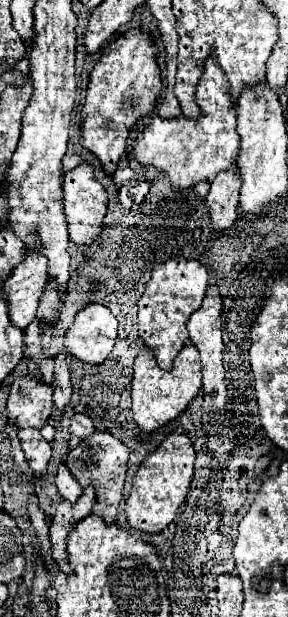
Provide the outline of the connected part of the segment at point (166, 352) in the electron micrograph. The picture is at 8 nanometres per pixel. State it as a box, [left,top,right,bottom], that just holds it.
[137,258,209,372]

